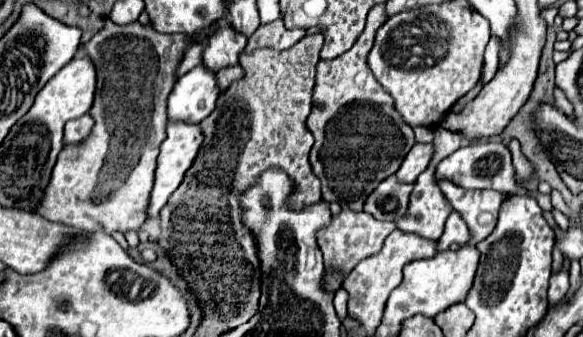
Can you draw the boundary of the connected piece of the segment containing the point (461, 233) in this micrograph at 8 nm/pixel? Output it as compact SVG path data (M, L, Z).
M453 211L445 223L445 233L441 235L439 239L439 251L447 249L451 243L459 243L459 245L465 245L469 241L469 229L467 229L467 223L463 221L463 217Z

